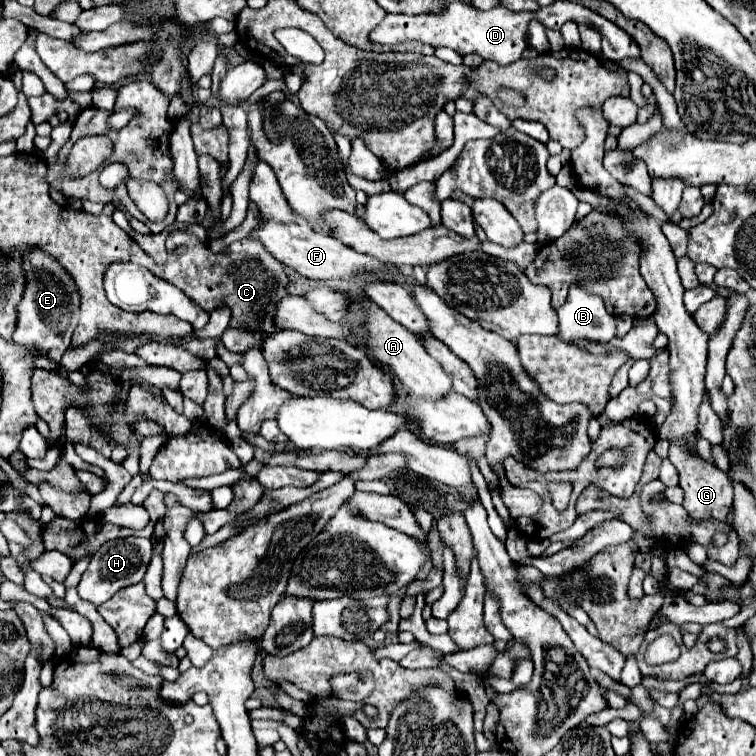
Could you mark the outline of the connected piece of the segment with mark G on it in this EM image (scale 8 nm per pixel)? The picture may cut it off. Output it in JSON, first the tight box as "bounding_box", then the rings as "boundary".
{"bounding_box":[668,444,733,522],"boundary":[[[670,444],[668,459],[679,472],[681,488],[684,492],[683,506],[689,515],[695,520],[713,518],[717,522],[725,522],[727,510],[733,502],[733,484],[731,484],[729,476],[725,472],[721,472],[717,466],[713,466],[713,464],[705,462],[703,458],[699,458],[697,454],[685,452],[685,448],[677,446],[677,444]]]}

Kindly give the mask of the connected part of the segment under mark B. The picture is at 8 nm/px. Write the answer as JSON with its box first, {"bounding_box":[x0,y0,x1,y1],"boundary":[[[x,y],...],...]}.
{"bounding_box":[557,284,617,342],"boundary":[[[575,284],[557,314],[561,340],[587,338],[591,342],[609,342],[617,334],[615,316],[607,312],[603,298]]]}

